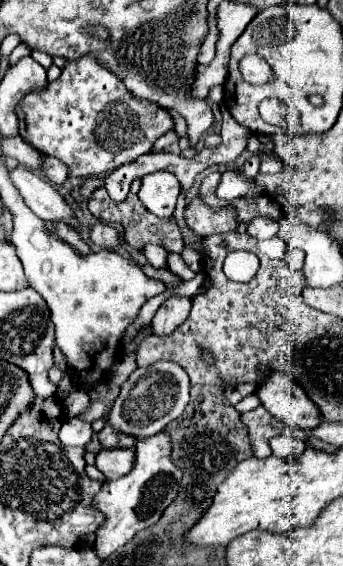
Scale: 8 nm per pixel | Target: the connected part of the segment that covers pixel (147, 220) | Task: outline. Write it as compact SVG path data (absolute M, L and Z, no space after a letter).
M140 180L132 182L130 194L124 202L114 202L108 198L106 188L98 188L91 195L88 202L88 209L93 216L102 220L102 222L120 222L124 226L124 240L128 246L132 246L134 250L142 250L146 244L158 244L162 248L166 248L168 252L182 252L184 244L182 244L182 232L176 224L176 218L172 216L172 222L164 222L158 216L152 216L138 200L138 190L140 190Z

